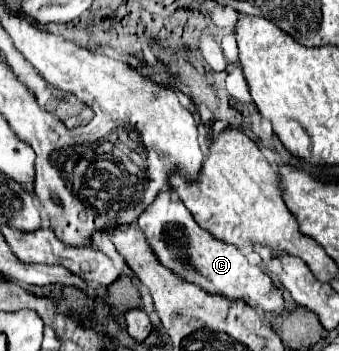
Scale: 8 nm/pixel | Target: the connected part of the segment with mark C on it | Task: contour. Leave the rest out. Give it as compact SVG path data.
M164 189L158 199L148 205L142 217L138 217L138 225L144 231L156 259L180 279L198 285L206 293L214 293L226 299L242 299L246 305L264 313L280 315L284 311L282 291L270 281L270 277L260 267L250 265L234 245L218 241L208 231L204 231L174 191Z

